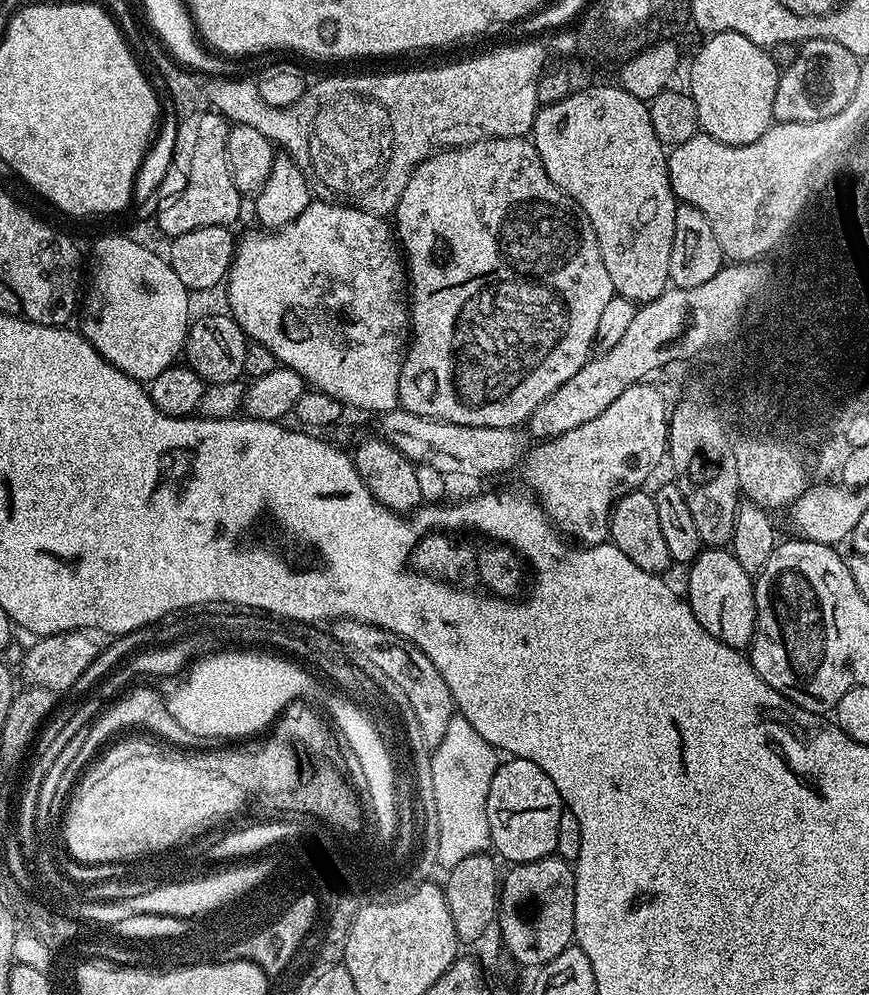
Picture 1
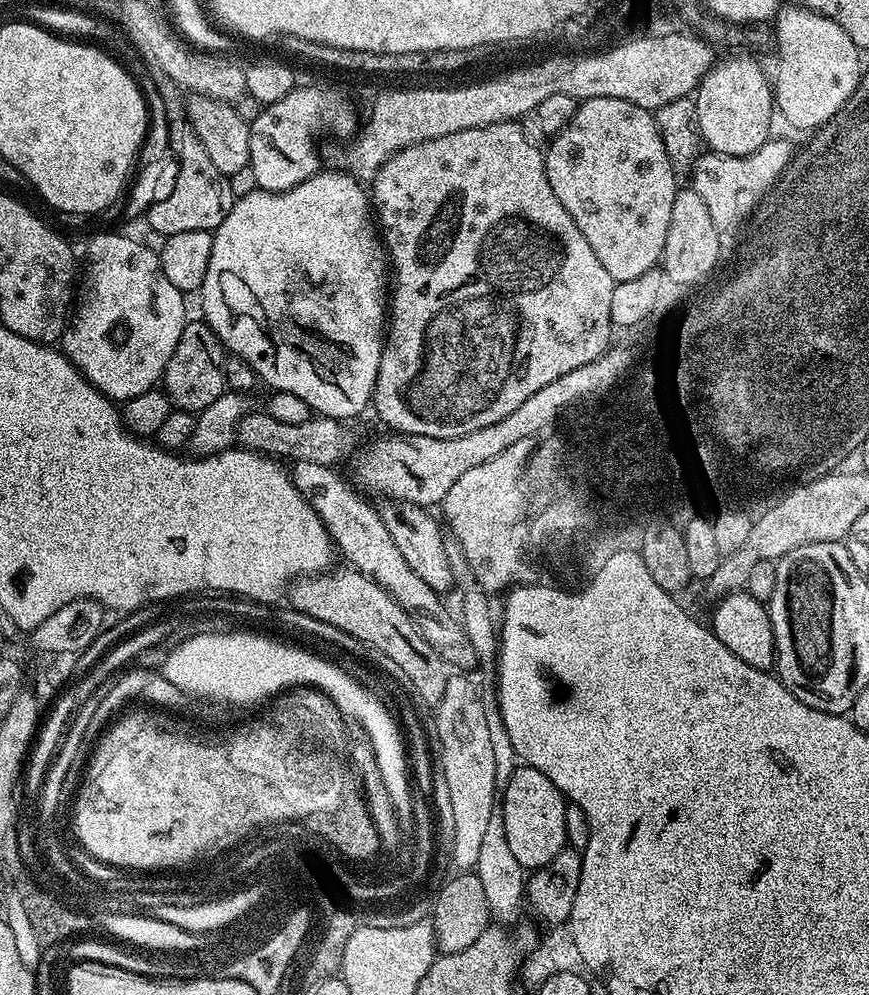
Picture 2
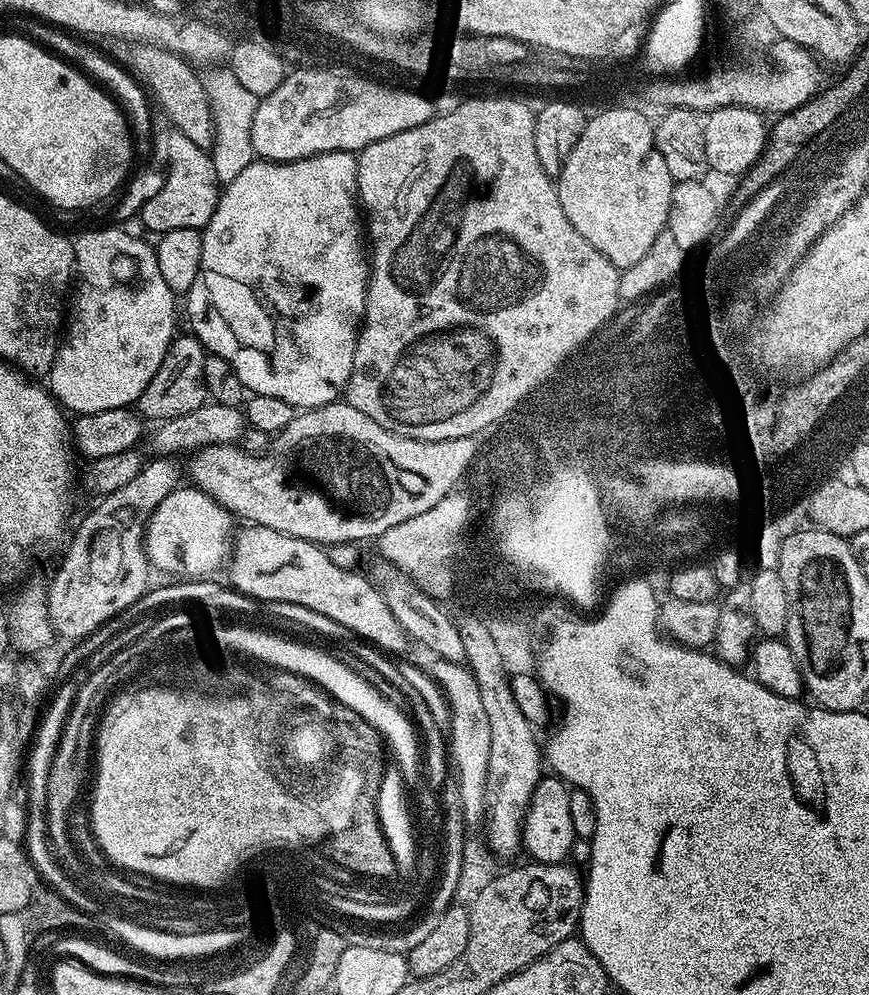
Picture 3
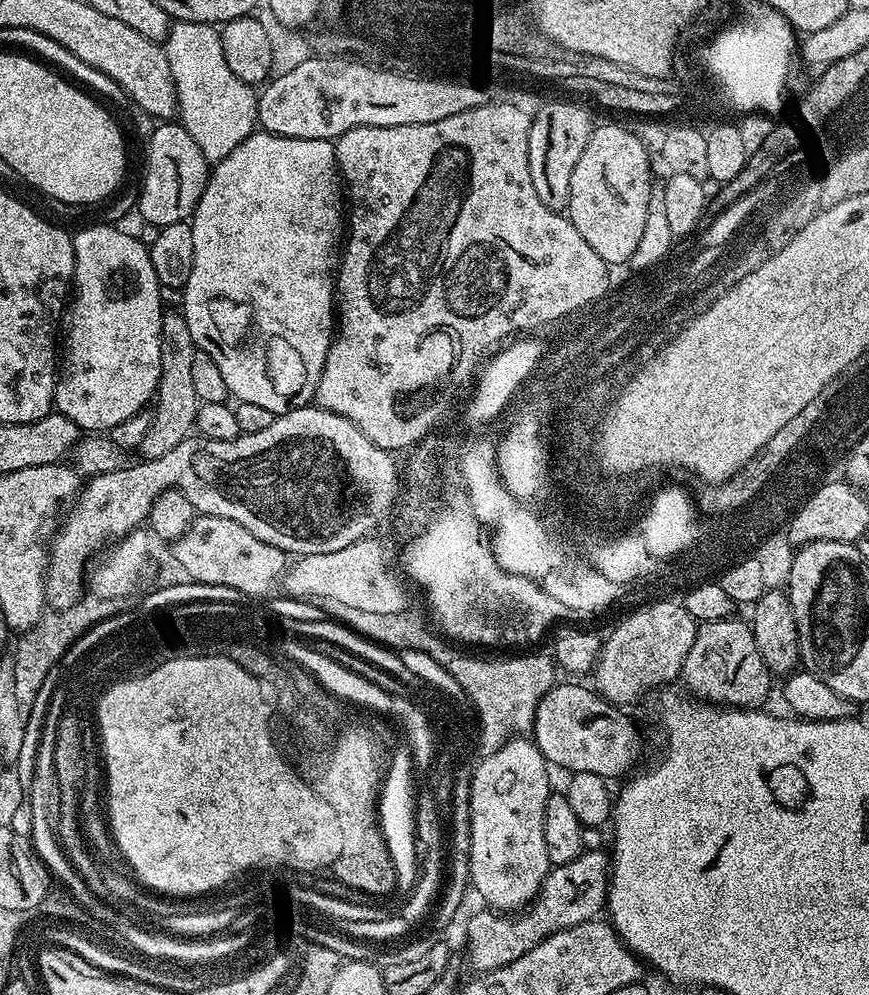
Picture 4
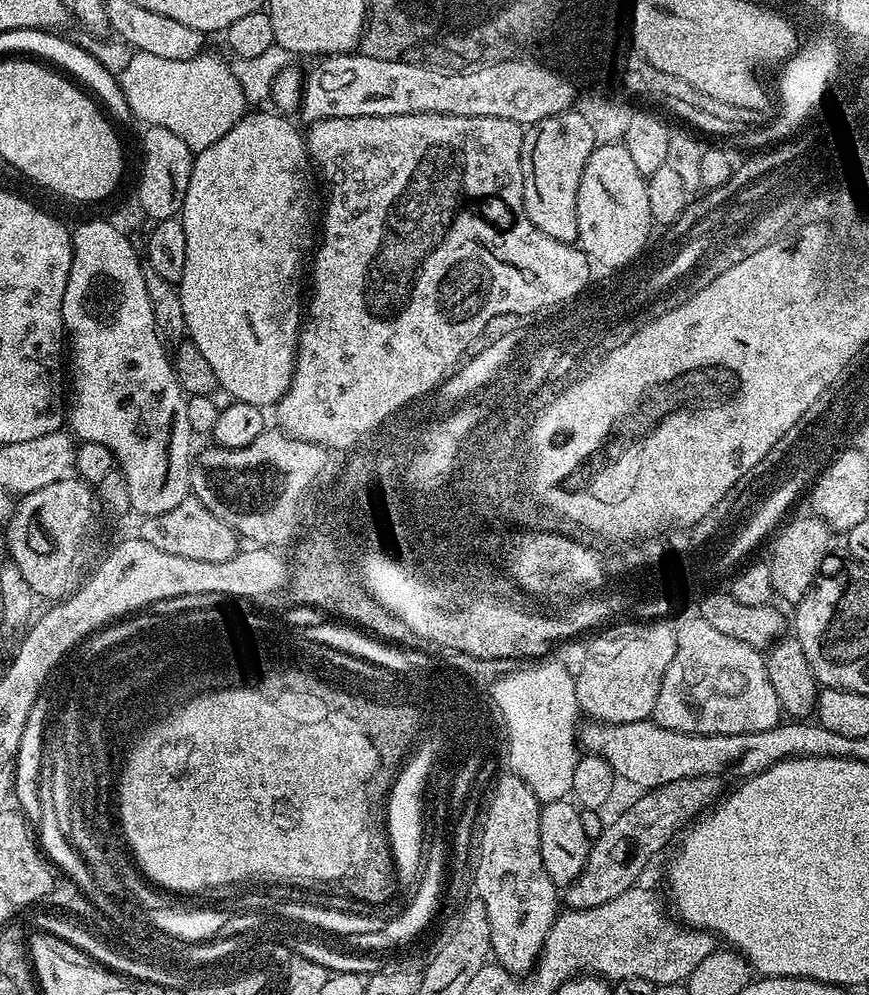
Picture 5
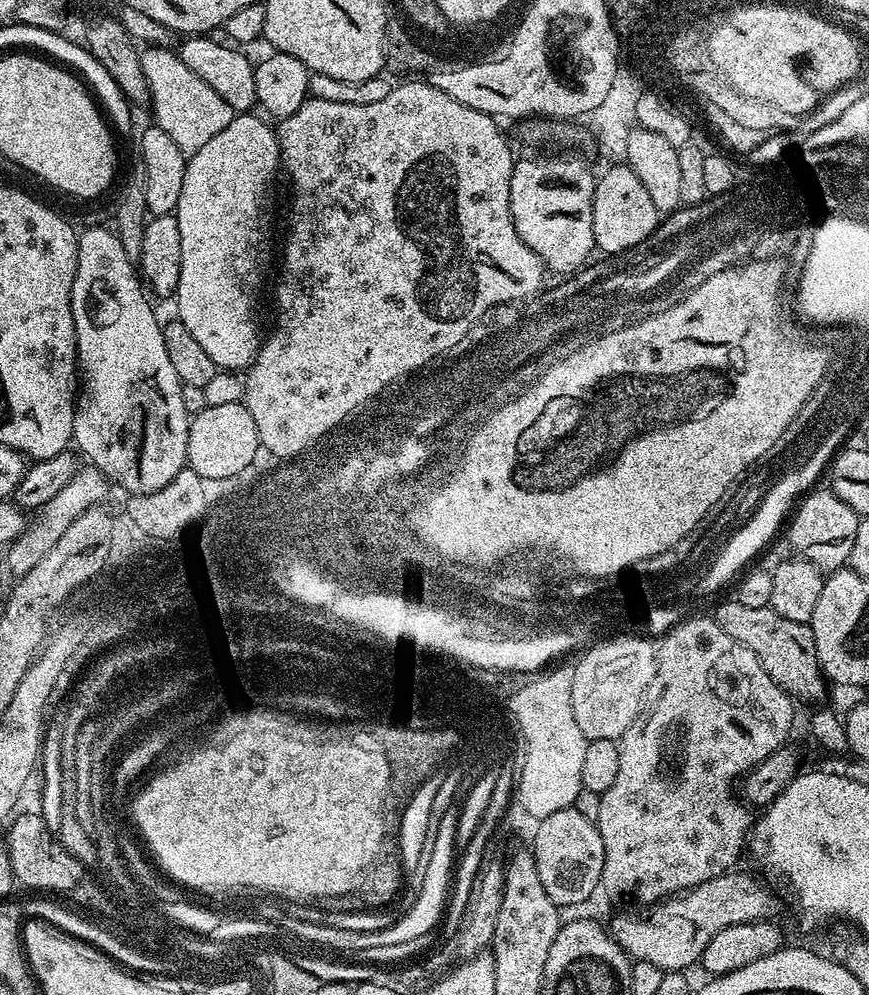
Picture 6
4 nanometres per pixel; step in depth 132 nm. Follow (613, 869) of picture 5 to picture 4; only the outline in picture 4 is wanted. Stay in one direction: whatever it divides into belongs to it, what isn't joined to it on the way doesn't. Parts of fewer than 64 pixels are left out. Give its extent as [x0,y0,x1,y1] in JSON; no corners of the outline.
[468,850,610,974]

